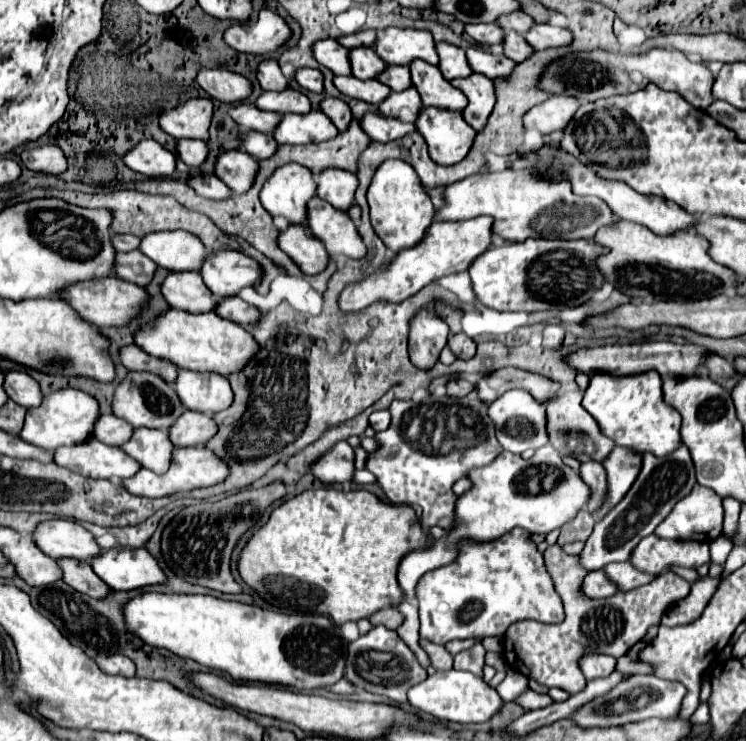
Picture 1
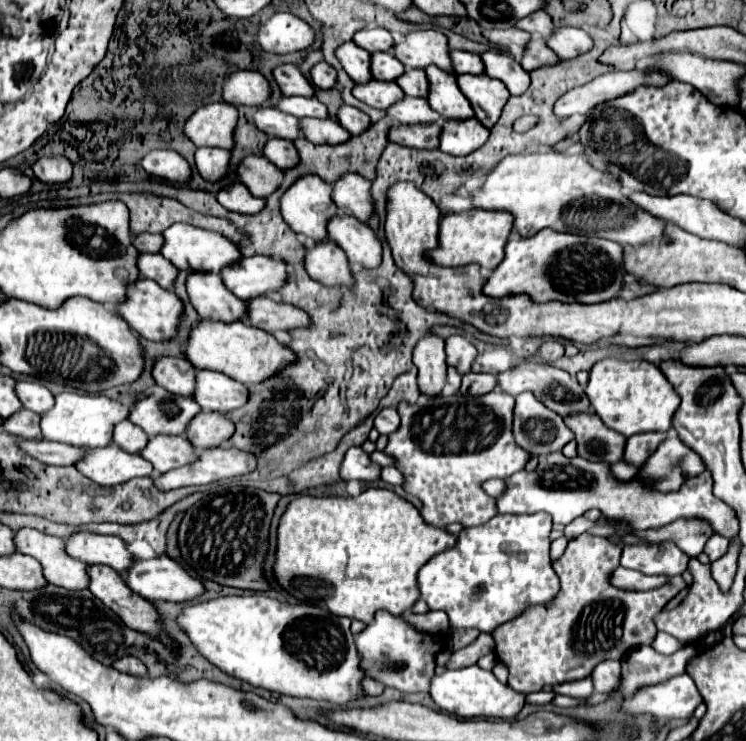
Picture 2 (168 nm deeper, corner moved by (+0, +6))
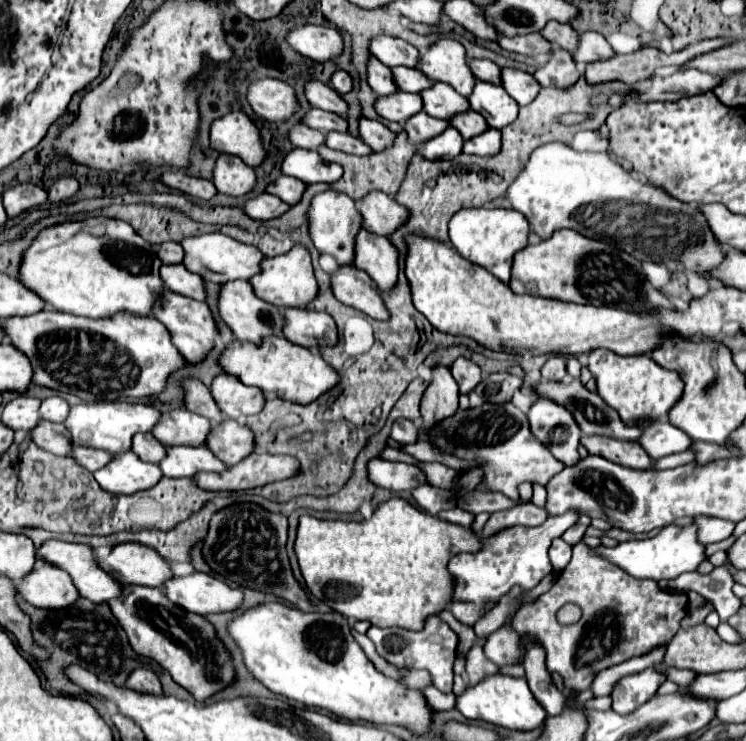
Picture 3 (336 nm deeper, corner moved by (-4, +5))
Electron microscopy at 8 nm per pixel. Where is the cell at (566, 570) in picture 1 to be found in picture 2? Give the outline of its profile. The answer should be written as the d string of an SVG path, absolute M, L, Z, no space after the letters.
M582 533L580 537L568 541L566 551L552 563L554 571L560 575L560 595L550 607L530 607L520 617L494 629L492 637L496 641L496 657L508 667L508 685L522 693L540 691L544 685L556 685L564 681L576 681L588 677L592 669L606 659L622 659L630 649L640 645L650 645L656 627L654 615L674 599L684 587L682 575L670 577L662 587L650 591L622 591L608 583L610 573L620 566L622 548L606 537L594 537Z

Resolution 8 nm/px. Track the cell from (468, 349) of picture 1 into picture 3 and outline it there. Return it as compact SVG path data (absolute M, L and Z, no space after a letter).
M458 358L452 366L452 376L454 380L458 382L458 388L460 388L460 394L470 394L476 384L482 382L482 374L480 374L480 368L470 362L470 360L464 360L464 358Z

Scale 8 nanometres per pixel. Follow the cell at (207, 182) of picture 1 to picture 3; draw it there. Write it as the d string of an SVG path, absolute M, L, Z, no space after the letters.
M262 194L258 198L252 198L246 202L244 212L254 218L254 220L270 220L282 216L282 212L288 212L288 204L282 202L278 196L272 194Z

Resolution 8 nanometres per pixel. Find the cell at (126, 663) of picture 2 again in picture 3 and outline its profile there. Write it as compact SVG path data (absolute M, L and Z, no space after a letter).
M138 668L132 672L132 676L128 678L126 686L134 688L134 692L152 692L152 694L162 694L162 684L158 680L158 676L152 670L146 668Z

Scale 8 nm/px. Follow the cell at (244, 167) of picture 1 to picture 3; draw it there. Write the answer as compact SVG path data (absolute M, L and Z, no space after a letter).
M280 176L274 184L268 186L270 194L278 196L280 200L284 200L290 206L300 202L304 190L306 190L306 184L302 180L298 180L298 178L290 178L290 176Z

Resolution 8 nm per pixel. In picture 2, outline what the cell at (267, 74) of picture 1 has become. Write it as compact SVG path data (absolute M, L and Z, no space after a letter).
M278 65L274 71L274 81L278 83L282 95L314 95L312 83L298 71L296 65Z

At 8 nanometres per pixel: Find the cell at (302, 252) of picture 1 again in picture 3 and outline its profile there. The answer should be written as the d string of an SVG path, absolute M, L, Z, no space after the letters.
M342 266L336 274L332 274L332 292L342 304L360 310L374 320L390 318L378 288L374 288L370 276L356 266Z

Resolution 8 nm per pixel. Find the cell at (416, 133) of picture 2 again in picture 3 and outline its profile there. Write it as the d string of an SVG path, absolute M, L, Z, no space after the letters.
M448 126L440 136L422 144L422 156L428 160L452 160L462 152L462 136L458 136L456 128Z

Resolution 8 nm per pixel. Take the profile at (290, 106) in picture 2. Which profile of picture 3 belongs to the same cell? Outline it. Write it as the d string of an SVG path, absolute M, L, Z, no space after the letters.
M312 108L306 118L304 124L310 128L316 128L320 132L346 132L348 130L348 122L342 116L336 116L332 112L324 112L320 108Z

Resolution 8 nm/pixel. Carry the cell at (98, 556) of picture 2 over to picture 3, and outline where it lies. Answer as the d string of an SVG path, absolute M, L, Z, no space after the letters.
M120 544L114 546L108 558L98 558L102 568L122 584L160 588L168 578L174 578L168 562L148 546Z

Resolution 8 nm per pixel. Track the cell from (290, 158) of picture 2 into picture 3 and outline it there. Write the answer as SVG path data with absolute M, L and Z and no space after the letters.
M294 148L286 156L286 160L282 164L282 172L286 176L294 176L306 184L316 184L316 182L332 184L332 182L340 180L340 176L342 176L342 168L338 164L324 162L318 156L318 152L304 150L304 148Z

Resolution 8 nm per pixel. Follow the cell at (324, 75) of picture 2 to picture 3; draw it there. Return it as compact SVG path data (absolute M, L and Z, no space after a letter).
M336 70L334 76L332 76L332 80L330 80L330 86L332 86L334 90L338 90L340 94L348 94L348 92L352 90L352 78L350 78L350 74L344 72L344 70Z

